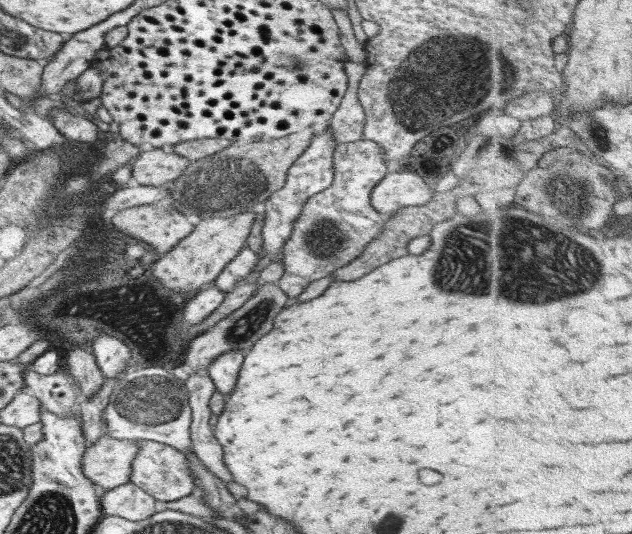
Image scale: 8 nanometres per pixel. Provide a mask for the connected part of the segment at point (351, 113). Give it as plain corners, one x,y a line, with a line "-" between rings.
354,61
344,62
346,89
339,106
330,118
331,138
338,143
348,143
362,139
364,110
357,100
357,89
365,65

